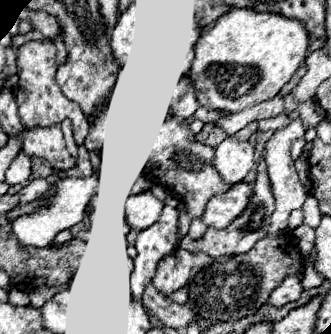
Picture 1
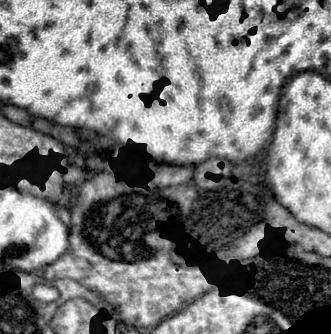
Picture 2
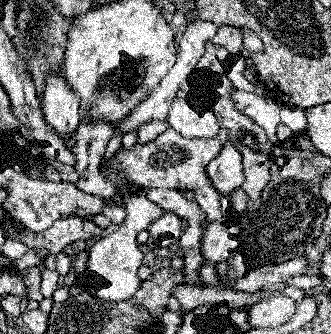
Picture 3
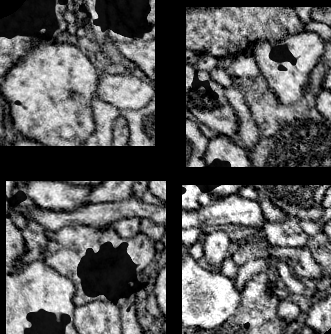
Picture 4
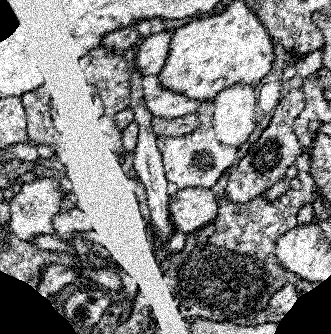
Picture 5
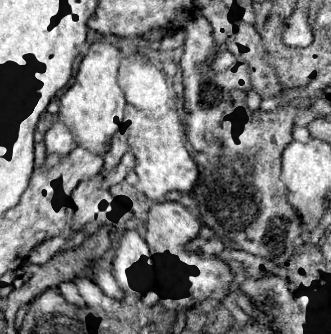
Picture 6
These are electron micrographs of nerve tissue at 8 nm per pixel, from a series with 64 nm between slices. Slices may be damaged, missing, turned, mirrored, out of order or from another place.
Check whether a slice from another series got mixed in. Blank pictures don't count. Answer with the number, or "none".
2

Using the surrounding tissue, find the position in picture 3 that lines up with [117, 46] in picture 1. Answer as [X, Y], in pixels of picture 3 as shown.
[56, 114]

